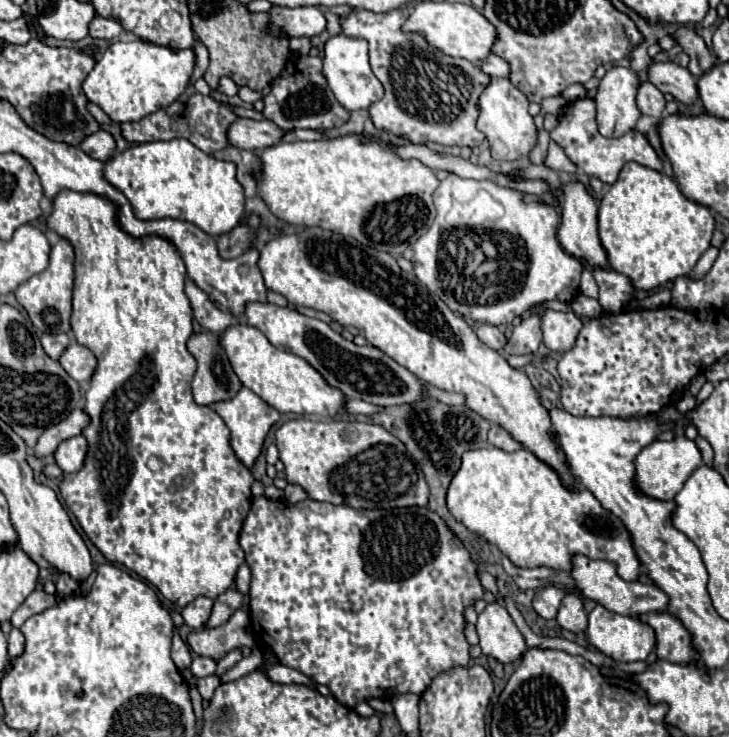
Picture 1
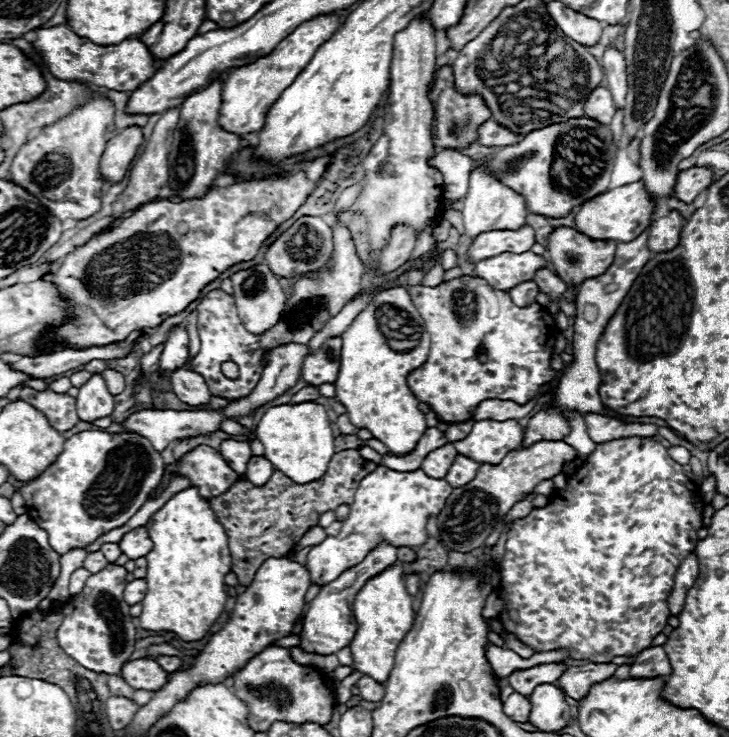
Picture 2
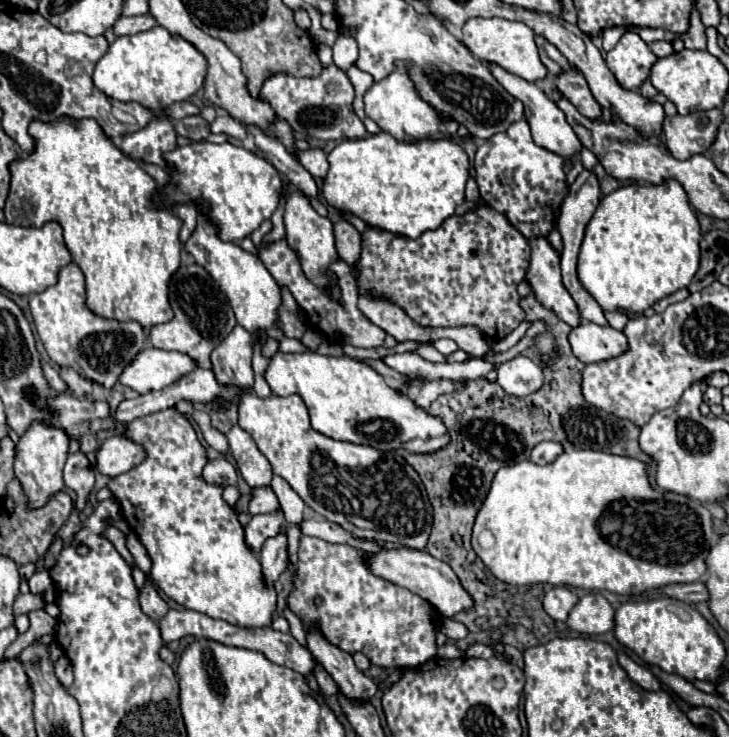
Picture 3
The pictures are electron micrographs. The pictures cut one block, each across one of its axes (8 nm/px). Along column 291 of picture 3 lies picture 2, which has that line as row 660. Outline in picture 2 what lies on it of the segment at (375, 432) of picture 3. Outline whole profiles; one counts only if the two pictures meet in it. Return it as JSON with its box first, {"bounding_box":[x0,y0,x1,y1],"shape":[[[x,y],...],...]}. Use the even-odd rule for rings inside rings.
{"bounding_box":[350,562,416,682],"shape":[[[396,562],[388,566],[388,570],[376,574],[376,578],[370,578],[356,594],[352,612],[358,622],[356,636],[350,642],[354,668],[378,682],[386,682],[394,666],[394,654],[416,618],[412,608],[412,596],[406,592],[406,574],[402,566]]]}

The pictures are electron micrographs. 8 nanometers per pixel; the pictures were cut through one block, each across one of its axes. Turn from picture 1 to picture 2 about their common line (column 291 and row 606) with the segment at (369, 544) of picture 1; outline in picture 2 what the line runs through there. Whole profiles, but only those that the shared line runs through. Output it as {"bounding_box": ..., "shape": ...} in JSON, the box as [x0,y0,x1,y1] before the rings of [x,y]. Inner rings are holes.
{"bounding_box":[500,436,704,664],"shape":[[[628,436],[628,438],[616,438],[610,442],[602,442],[596,446],[596,450],[586,458],[586,462],[568,478],[568,486],[564,492],[554,492],[552,500],[544,508],[534,508],[526,518],[520,518],[512,524],[508,530],[506,540],[506,552],[500,564],[500,598],[504,604],[504,614],[508,618],[500,618],[506,632],[514,634],[520,642],[532,646],[538,652],[544,650],[556,650],[556,648],[568,648],[572,658],[588,658],[596,664],[610,662],[614,656],[634,656],[646,646],[652,644],[652,638],[664,630],[666,620],[670,616],[668,610],[668,596],[674,588],[674,574],[684,562],[684,558],[694,552],[698,544],[698,530],[702,528],[702,512],[704,512],[704,500],[700,496],[700,488],[692,484],[686,474],[682,472],[682,466],[674,462],[668,456],[668,450],[656,440],[656,438],[642,438],[642,436]]]}

